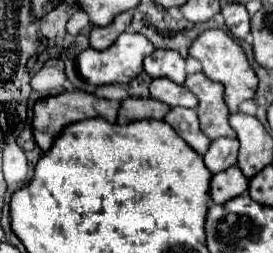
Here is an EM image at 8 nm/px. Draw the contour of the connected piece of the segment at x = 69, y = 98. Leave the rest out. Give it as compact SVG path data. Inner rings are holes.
M72 90L72 92L62 92L56 96L48 96L44 100L38 100L34 106L34 138L38 142L38 146L48 152L52 148L52 142L62 134L62 130L78 120L86 120L86 118L104 118L108 122L116 122L114 116L118 112L120 102L114 100L104 100L104 98L96 98L84 90Z

